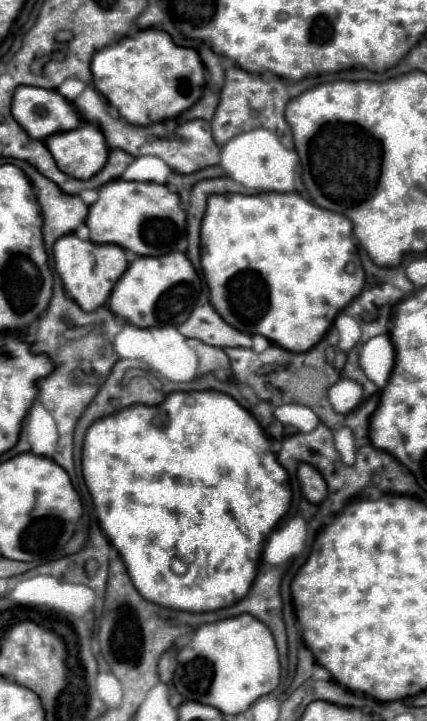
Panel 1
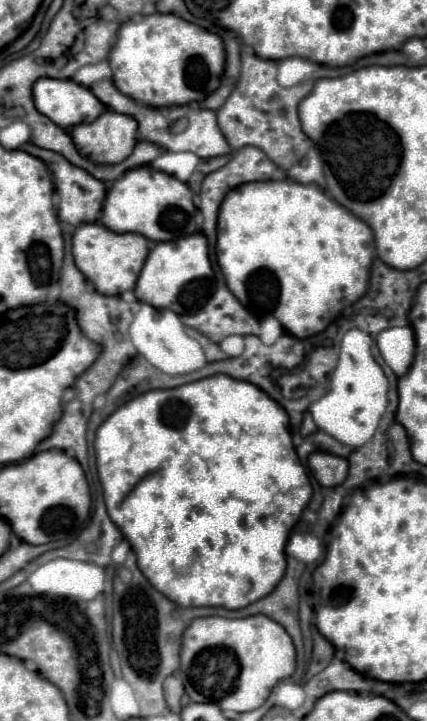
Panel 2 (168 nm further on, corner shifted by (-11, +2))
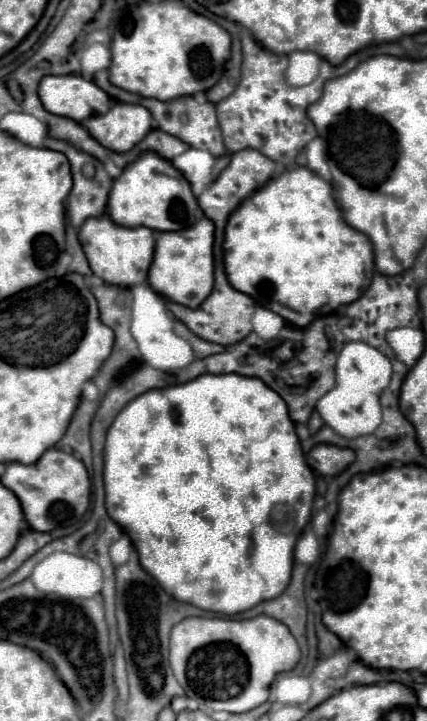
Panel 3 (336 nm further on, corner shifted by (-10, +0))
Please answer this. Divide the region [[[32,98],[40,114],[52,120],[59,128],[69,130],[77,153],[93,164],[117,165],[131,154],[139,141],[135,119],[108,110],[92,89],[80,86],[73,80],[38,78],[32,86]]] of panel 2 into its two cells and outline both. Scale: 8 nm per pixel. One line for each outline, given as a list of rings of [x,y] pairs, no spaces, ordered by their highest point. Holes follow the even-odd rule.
[[[38,78],[32,86],[32,98],[40,114],[52,120],[59,128],[66,130],[72,129],[76,124],[93,122],[107,109],[96,98],[92,89],[80,86],[70,79]]]
[[[108,109],[91,123],[76,124],[69,133],[77,153],[97,165],[117,165],[123,162],[139,141],[136,120]]]

